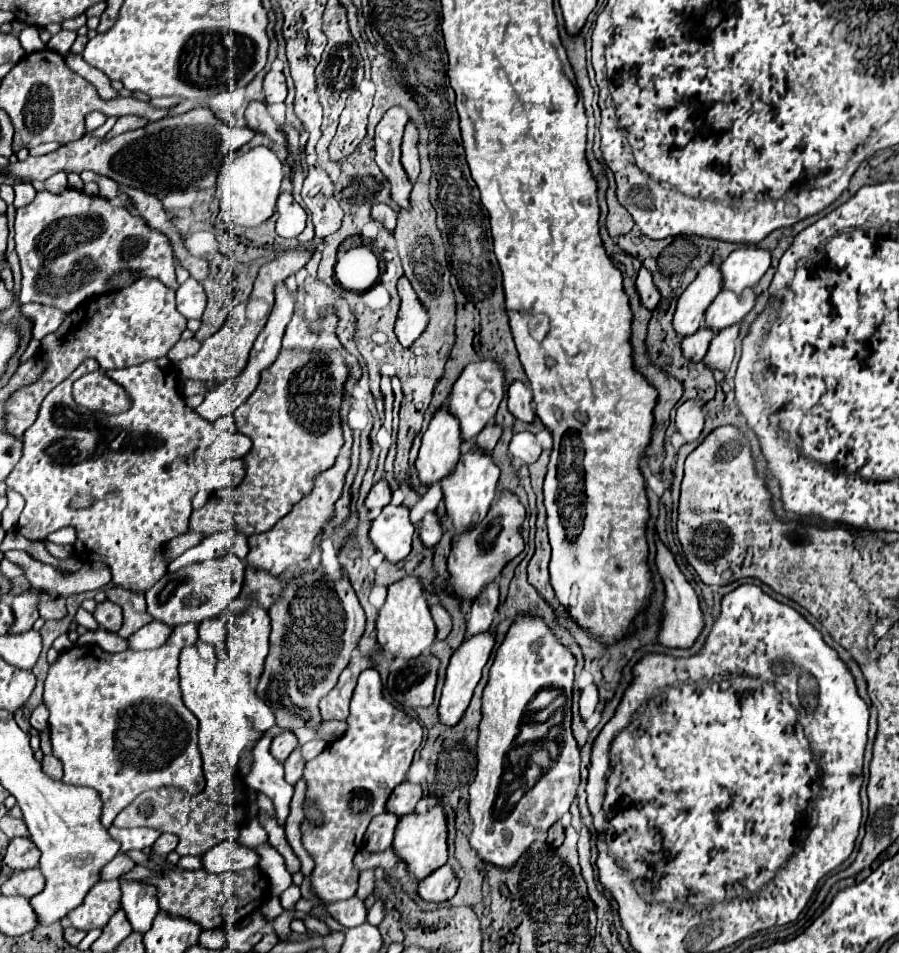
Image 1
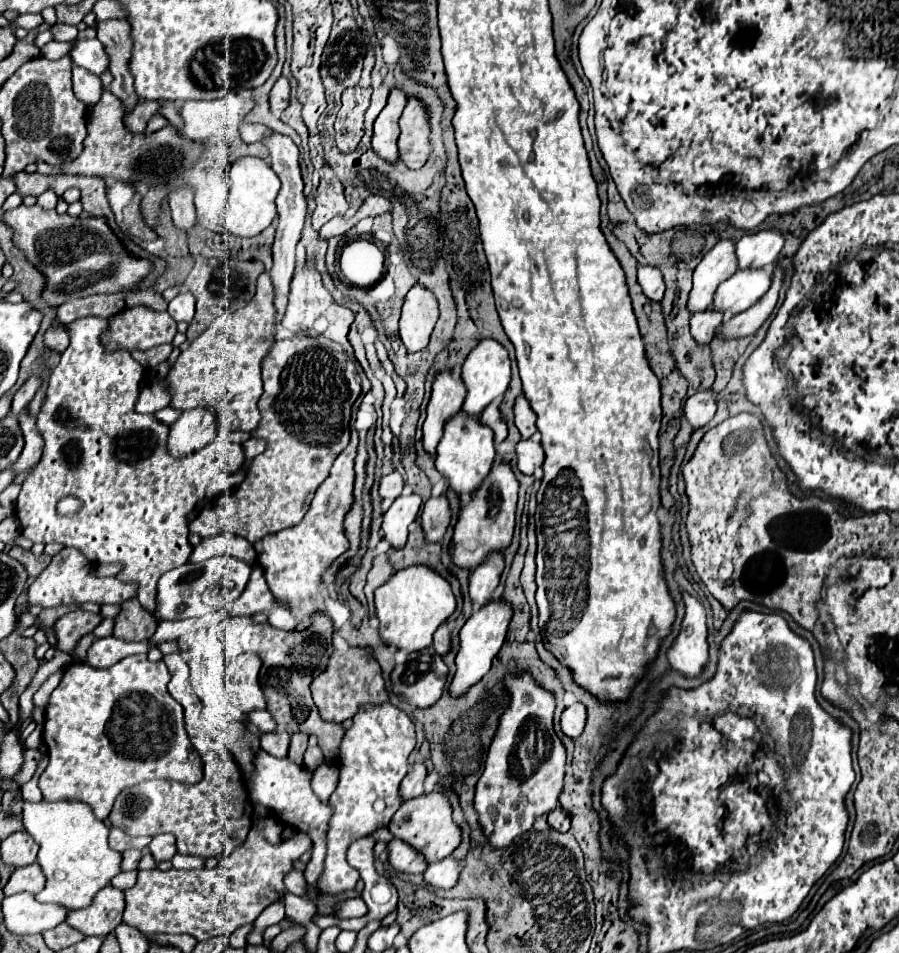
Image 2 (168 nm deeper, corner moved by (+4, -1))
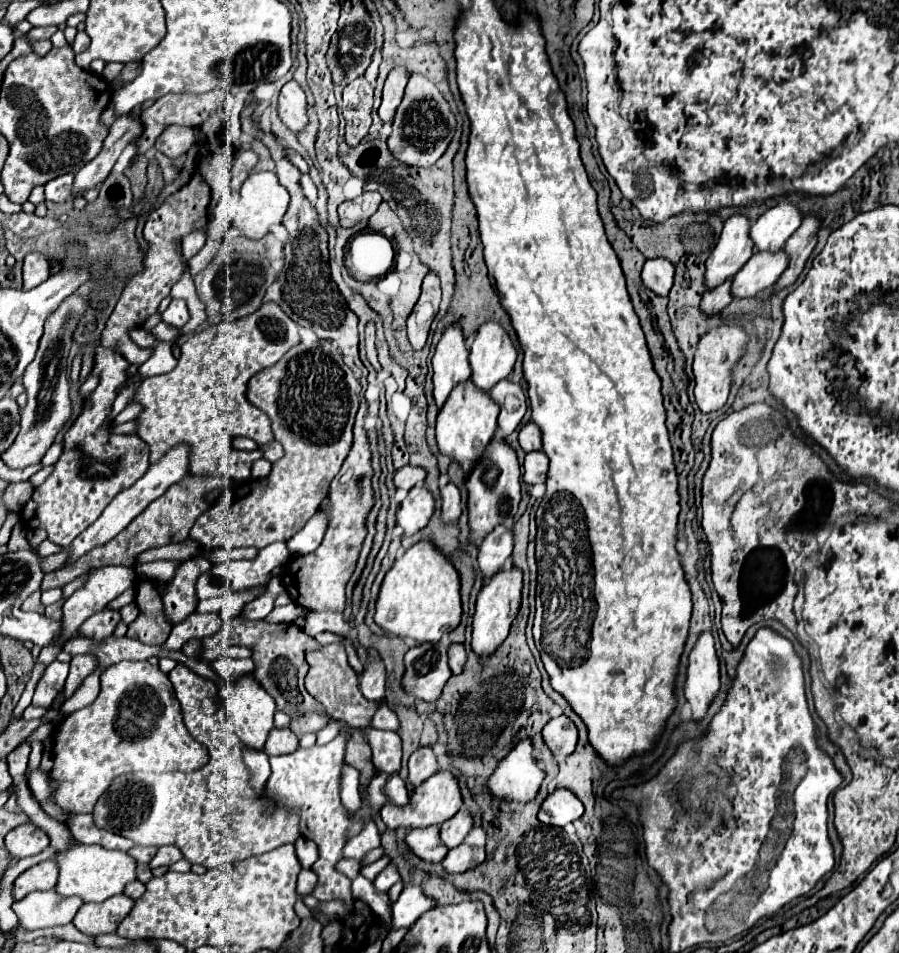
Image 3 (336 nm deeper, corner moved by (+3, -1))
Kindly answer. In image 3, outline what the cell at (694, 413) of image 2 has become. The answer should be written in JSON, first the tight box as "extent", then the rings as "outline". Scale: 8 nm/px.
{"extent":[693,327,747,413],"outline":[[[717,327],[711,329],[709,333],[703,335],[699,341],[699,347],[695,351],[695,361],[693,361],[693,373],[695,373],[695,403],[703,413],[713,413],[719,411],[727,397],[729,397],[729,387],[731,387],[731,369],[743,355],[743,347],[747,343],[747,335],[741,327]]]}

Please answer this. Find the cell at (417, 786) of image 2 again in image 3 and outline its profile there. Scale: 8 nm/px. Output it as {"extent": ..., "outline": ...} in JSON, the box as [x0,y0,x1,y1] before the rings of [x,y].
{"extent":[409,747,437,787],"outline":[[[419,747],[417,753],[409,757],[409,783],[413,787],[419,787],[435,773],[437,773],[437,761],[431,747]]]}

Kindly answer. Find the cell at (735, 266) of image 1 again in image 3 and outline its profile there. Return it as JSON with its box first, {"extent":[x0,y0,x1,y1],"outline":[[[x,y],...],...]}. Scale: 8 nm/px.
{"extent":[751,201,803,253],"outline":[[[785,201],[773,205],[751,227],[753,249],[775,253],[785,245],[785,241],[793,235],[793,231],[797,231],[801,221],[803,217],[795,205]]]}

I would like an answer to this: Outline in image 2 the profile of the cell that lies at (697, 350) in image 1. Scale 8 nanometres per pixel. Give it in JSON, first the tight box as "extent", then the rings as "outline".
{"extent":[690,311,722,345],"outline":[[[700,311],[694,313],[690,319],[690,331],[692,337],[696,339],[698,345],[708,345],[714,337],[716,327],[722,323],[722,313],[720,311]]]}

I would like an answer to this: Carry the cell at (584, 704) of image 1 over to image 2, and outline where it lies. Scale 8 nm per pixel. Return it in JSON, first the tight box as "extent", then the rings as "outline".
{"extent":[560,703,586,739],"outline":[[[574,703],[574,705],[566,707],[560,717],[560,729],[570,739],[580,737],[584,723],[586,723],[586,707],[582,703]]]}

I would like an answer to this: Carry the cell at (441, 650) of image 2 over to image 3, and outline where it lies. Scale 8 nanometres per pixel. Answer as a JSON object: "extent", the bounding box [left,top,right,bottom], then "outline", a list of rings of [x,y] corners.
{"extent":[449,643,465,675],"outline":[[[457,643],[457,645],[449,645],[449,667],[451,667],[451,671],[457,675],[457,673],[461,673],[463,671],[463,665],[465,665],[465,649],[463,649],[463,645],[461,643]]]}

